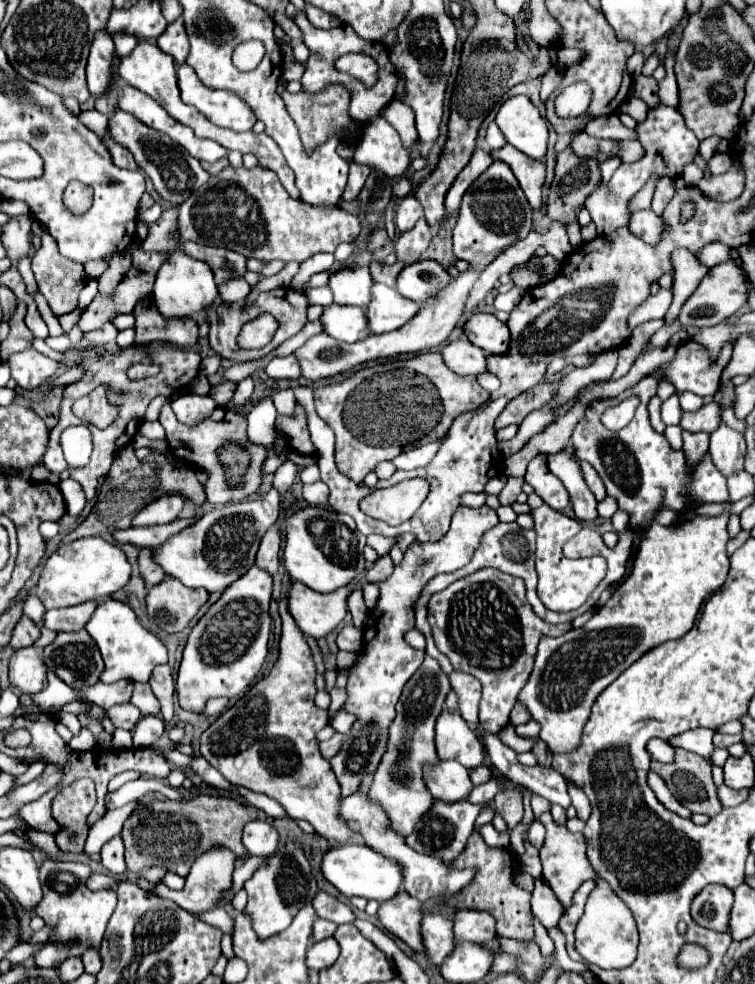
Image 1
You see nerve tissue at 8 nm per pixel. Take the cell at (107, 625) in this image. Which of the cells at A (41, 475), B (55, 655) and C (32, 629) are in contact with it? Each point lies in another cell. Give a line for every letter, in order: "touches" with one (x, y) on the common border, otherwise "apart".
A: apart
B: touches (98, 649)
C: apart

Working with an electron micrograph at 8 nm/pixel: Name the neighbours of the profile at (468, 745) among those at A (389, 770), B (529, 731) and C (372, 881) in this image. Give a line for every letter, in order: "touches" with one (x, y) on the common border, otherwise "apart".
A: touches (434, 734)
B: apart
C: apart

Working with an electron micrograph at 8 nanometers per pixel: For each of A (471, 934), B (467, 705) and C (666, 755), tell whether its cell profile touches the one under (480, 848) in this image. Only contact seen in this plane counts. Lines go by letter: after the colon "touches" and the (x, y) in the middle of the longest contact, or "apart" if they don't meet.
A: touches (482, 911)
B: apart
C: apart

